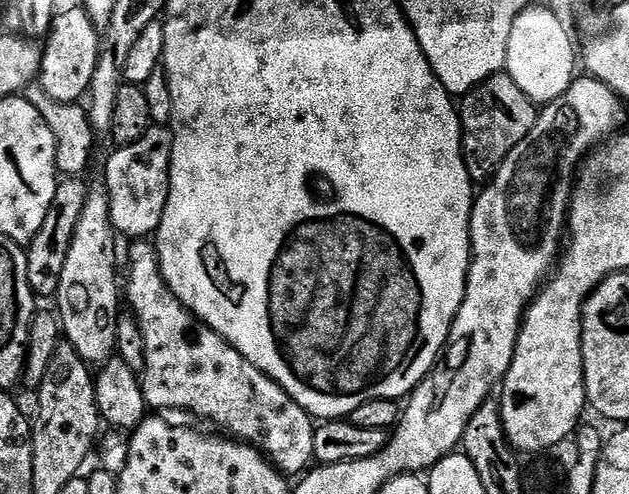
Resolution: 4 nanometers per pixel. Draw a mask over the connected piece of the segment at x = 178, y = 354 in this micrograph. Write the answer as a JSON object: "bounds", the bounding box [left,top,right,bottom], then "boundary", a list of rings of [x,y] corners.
{"bounds":[123,240,315,475],"boundary":[[[137,240],[130,246],[133,263],[129,279],[123,282],[123,294],[129,297],[145,348],[140,387],[146,407],[154,406],[157,412],[186,410],[197,418],[206,418],[221,429],[218,431],[260,450],[282,474],[304,475],[314,461],[315,422],[311,415],[295,404],[279,383],[255,368],[169,293],[157,264],[156,249],[148,241]]]}

